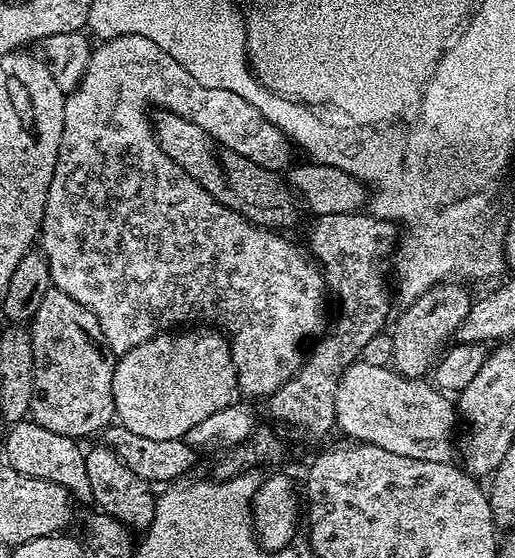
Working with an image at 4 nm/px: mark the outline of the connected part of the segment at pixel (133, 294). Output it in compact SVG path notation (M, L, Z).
M120 36L114 40L98 43L93 48L93 57L89 60L81 84L65 97L65 133L61 139L61 159L55 162L55 174L51 178L51 190L47 196L45 217L41 223L39 248L45 253L49 263L53 287L67 294L67 298L73 298L75 302L79 302L79 306L85 306L87 310L91 310L91 314L95 314L103 330L106 349L117 358L126 356L131 350L135 350L135 346L168 333L172 329L169 328L172 324L185 326L188 325L185 324L188 320L205 319L209 323L206 325L220 330L229 341L229 349L233 352L233 365L237 371L238 389L242 393L245 391L249 396L268 398L292 379L302 366L301 347L304 346L308 336L316 334L317 316L325 312L325 296L327 297L325 277L320 267L304 251L301 253L291 241L281 237L284 235L268 228L259 228L251 221L243 219L235 210L215 202L215 198L211 198L211 194L207 194L203 186L199 186L199 182L195 182L184 170L175 166L175 162L171 162L171 158L167 158L167 154L163 154L159 146L157 136L153 132L150 110L164 110L179 114L195 122L195 126L203 126L208 136L228 148L241 147L250 150L249 148L257 148L269 140L269 152L273 155L274 162L278 164L276 167L282 168L281 170L290 167L289 137L281 129L276 128L270 120L263 118L260 107L253 100L241 100L239 94L231 94L229 90L203 87L199 82L195 82L195 78L191 78L191 74L187 74L187 70L183 70L183 66L179 66L179 62L175 62L175 58L171 58L171 54L167 54L167 50L155 46L151 38Z

